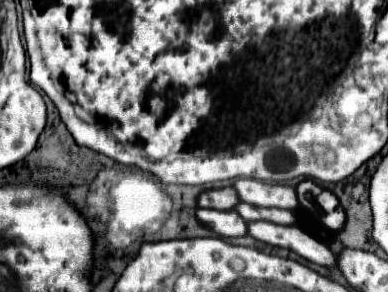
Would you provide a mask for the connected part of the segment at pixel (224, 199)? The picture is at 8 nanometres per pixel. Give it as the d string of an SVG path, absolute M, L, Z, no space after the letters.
M234 186L228 188L220 188L220 190L208 190L204 194L200 194L198 198L200 208L214 208L214 210L234 210L240 204L238 192L234 190Z

